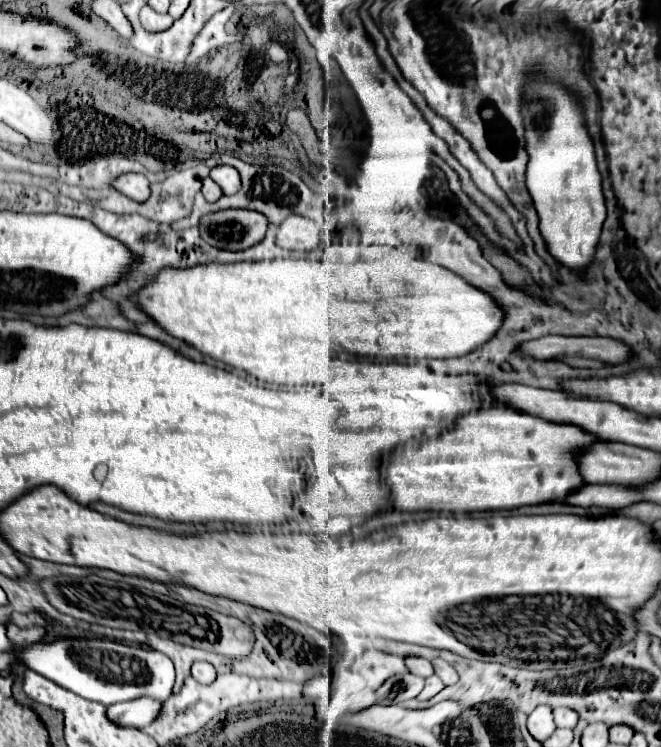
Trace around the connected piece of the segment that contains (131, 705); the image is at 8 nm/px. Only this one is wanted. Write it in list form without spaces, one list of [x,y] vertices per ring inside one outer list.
[[[140,697],[134,701],[116,703],[112,707],[106,707],[106,715],[108,719],[112,719],[112,723],[142,729],[160,715],[160,701],[150,697]]]

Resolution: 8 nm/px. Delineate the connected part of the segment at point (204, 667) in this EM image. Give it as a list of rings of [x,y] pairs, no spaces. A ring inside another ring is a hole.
[[[196,661],[196,663],[192,665],[192,677],[194,677],[198,683],[208,685],[208,683],[212,683],[212,681],[216,679],[216,669],[214,669],[214,667],[208,667],[208,663],[204,663],[204,661]]]

